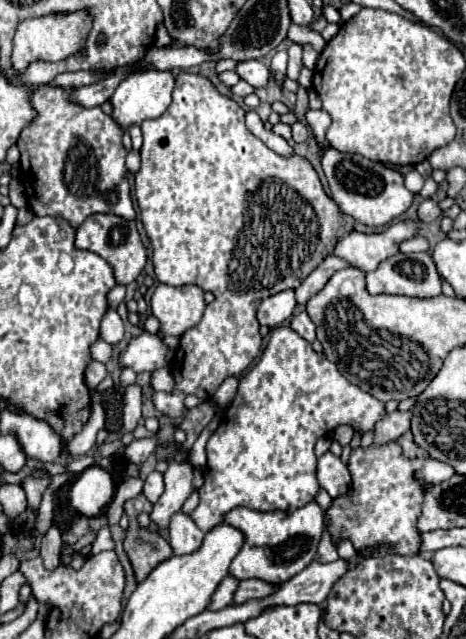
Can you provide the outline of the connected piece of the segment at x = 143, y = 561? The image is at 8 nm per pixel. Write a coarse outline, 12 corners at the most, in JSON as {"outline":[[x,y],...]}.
{"outline":[[128,499],[130,519],[124,549],[138,581],[172,555],[160,533],[138,525],[136,517],[150,511],[150,501]]}

